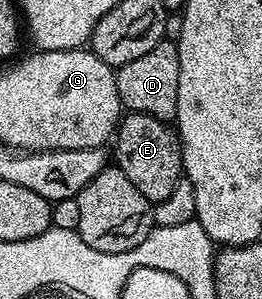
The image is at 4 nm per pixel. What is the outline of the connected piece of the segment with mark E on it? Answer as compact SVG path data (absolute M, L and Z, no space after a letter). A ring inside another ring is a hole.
M128 113L121 116L114 134L115 168L120 169L146 195L150 202L161 201L174 191L174 187L182 180L184 157L180 154L180 138L177 130L167 121L159 121L150 115Z

